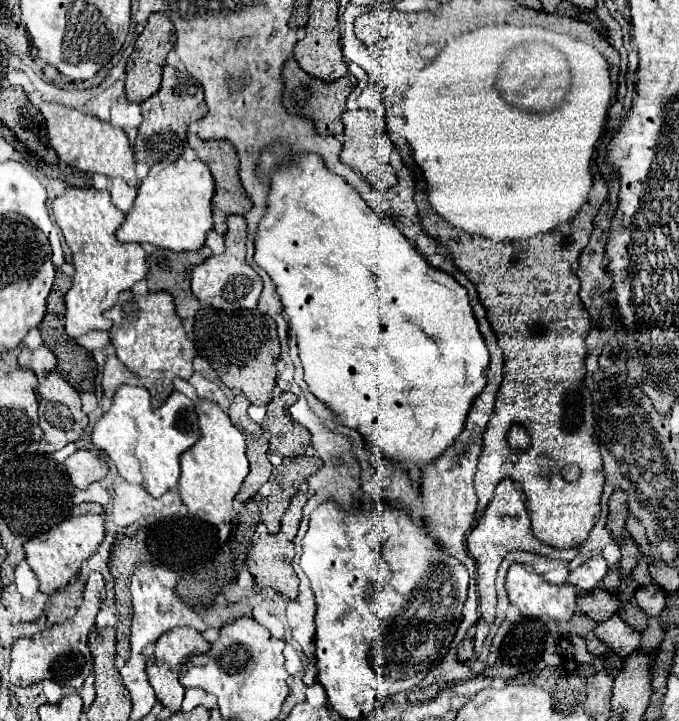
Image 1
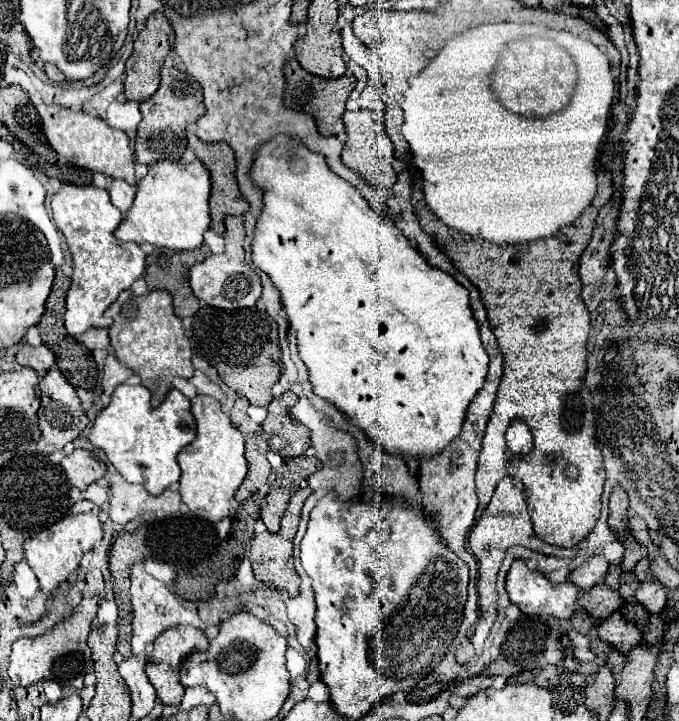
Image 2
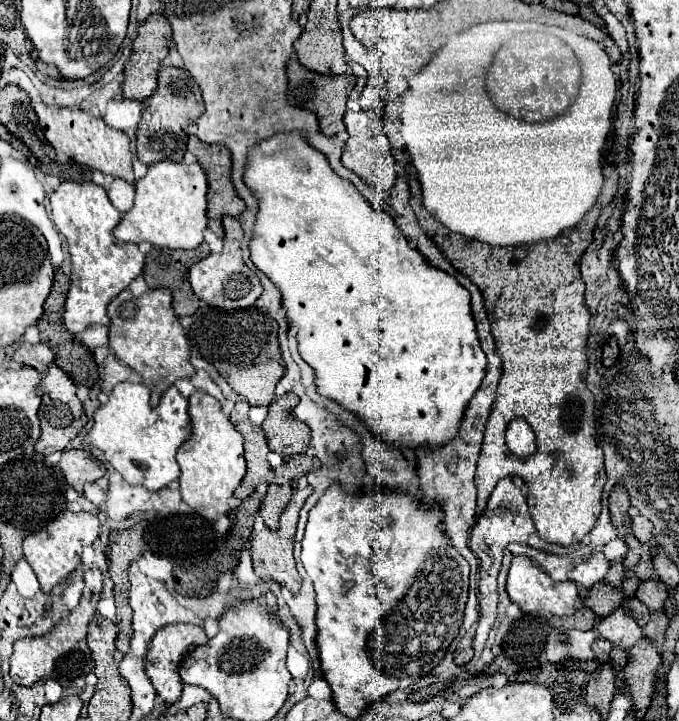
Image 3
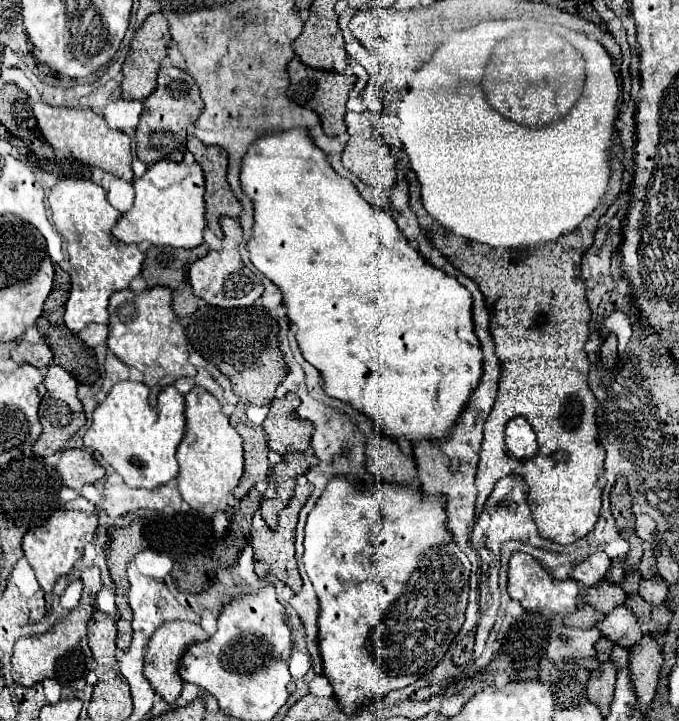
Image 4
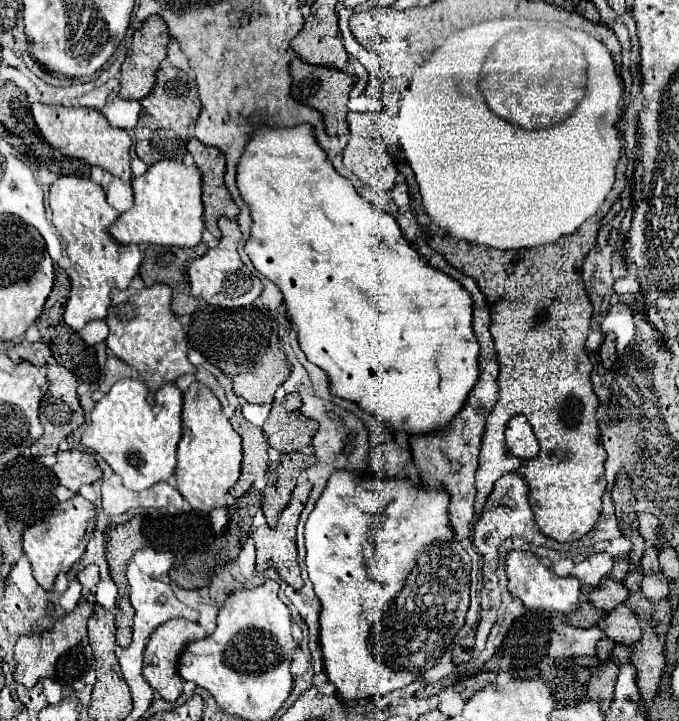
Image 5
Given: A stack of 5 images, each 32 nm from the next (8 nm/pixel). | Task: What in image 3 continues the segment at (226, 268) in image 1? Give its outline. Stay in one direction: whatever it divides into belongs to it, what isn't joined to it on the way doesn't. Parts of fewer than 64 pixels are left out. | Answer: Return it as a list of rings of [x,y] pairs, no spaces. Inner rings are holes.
[[[224,216],[224,222],[222,224],[224,224],[224,230],[226,230],[226,236],[224,236],[224,252],[222,254],[210,254],[208,258],[196,262],[190,268],[190,284],[192,284],[194,294],[200,300],[204,300],[206,304],[210,304],[210,306],[224,308],[224,310],[250,308],[260,298],[262,284],[260,284],[260,278],[256,276],[256,272],[252,272],[244,264],[242,250],[240,250],[244,232],[242,232],[240,220],[234,218],[234,216]]]

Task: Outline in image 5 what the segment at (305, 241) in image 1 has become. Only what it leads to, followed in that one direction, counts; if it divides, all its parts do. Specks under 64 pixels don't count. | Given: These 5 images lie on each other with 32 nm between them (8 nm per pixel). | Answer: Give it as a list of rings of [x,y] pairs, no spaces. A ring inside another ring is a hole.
[[[270,126],[256,128],[256,134],[252,134],[252,140],[248,142],[240,158],[236,180],[238,180],[238,190],[242,198],[250,204],[252,220],[254,220],[252,232],[244,250],[250,256],[254,268],[282,290],[286,314],[290,322],[296,326],[298,344],[302,352],[306,354],[306,358],[328,374],[330,394],[344,400],[352,400],[356,406],[360,406],[368,414],[374,414],[384,424],[384,430],[392,434],[404,432],[408,436],[422,436],[422,434],[436,434],[446,430],[452,418],[458,414],[458,410],[462,410],[464,402],[468,400],[468,394],[474,388],[474,382],[480,376],[480,368],[478,368],[480,346],[472,330],[472,298],[468,290],[464,290],[460,282],[454,280],[452,276],[446,276],[442,270],[432,268],[402,236],[400,226],[390,214],[378,210],[376,206],[366,202],[362,196],[358,196],[352,182],[334,170],[332,162],[328,160],[324,150],[318,146],[312,126],[294,126],[294,128],[278,128],[278,130]]]

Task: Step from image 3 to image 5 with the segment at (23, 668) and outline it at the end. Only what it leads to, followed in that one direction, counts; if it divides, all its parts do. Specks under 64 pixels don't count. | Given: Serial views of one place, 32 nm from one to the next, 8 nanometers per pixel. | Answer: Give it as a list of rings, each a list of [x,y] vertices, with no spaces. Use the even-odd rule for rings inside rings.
[[[88,576],[82,580],[82,598],[78,606],[58,620],[50,630],[42,634],[30,634],[18,638],[14,646],[14,680],[26,688],[32,688],[42,678],[52,678],[66,688],[84,688],[84,676],[94,666],[94,656],[86,638],[86,622],[94,612],[96,604],[96,576]]]

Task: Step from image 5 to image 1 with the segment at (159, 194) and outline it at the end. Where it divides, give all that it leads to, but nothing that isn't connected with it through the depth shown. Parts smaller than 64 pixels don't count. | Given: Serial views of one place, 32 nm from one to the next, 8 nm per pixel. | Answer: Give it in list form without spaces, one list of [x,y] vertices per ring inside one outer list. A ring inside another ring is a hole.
[[[158,162],[140,182],[134,208],[126,214],[126,220],[118,228],[116,236],[120,242],[150,242],[158,248],[174,252],[200,250],[206,234],[212,230],[212,198],[214,178],[206,162]]]

